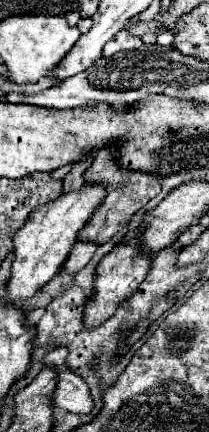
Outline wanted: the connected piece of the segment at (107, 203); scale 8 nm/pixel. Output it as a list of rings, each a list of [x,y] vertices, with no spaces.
[[[100,149],[96,153],[96,157],[92,159],[92,165],[88,167],[88,173],[84,173],[86,183],[106,183],[106,197],[96,207],[96,211],[92,213],[88,223],[80,229],[80,233],[78,233],[80,241],[98,243],[98,245],[106,243],[116,231],[120,231],[130,221],[130,217],[140,207],[144,207],[152,197],[156,197],[160,193],[160,179],[158,177],[150,177],[150,173],[120,169],[112,155],[114,155],[112,149]]]

